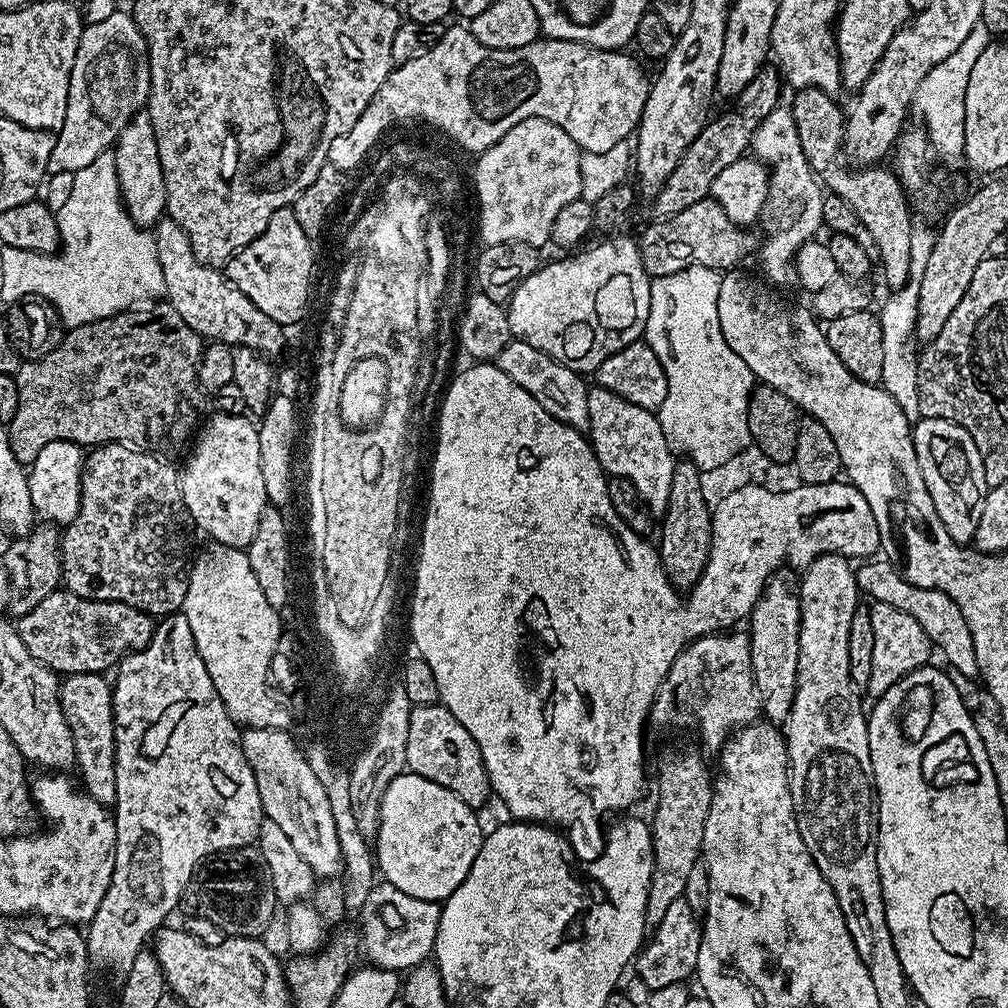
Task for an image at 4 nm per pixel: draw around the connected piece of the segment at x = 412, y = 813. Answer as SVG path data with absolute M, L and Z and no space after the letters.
M405 770L390 782L382 795L380 829L374 839L374 861L379 875L398 886L402 894L410 894L410 898L444 901L466 882L466 874L470 874L470 866L474 866L474 858L478 858L486 832L480 829L476 816L479 815L473 808L466 806L462 798L450 794L446 786L438 786L438 782L430 782L430 778Z

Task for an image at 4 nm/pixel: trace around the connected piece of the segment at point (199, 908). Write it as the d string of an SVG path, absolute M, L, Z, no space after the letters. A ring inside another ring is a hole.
M256 846L231 848L228 852L219 853L218 858L205 860L190 878L182 904L189 908L191 915L218 926L227 937L263 937L278 909L268 867ZM240 880L245 880L245 884L240 884Z

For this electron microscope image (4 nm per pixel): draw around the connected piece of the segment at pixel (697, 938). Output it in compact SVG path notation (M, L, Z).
M683 898L671 903L662 921L651 929L646 943L636 953L634 972L640 975L640 980L645 984L645 989L674 986L691 981L696 974L698 966L698 950L704 941L701 917L690 908L690 902Z

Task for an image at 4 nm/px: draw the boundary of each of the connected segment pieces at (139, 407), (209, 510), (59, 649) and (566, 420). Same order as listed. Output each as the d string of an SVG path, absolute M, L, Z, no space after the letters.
M152 302L147 306L137 306L105 320L67 329L61 335L59 343L55 345L52 352L46 353L44 357L37 360L23 361L20 369L15 374L18 382L18 410L14 413L14 418L7 421L10 446L14 450L14 458L18 458L18 462L22 465L31 465L32 460L38 458L38 450L42 450L42 446L47 446L49 442L58 442L59 440L72 440L75 444L81 446L128 444L130 442L131 447L157 454L168 454L164 452L170 451L171 448L182 447L187 442L188 435L191 434L192 436L197 431L202 420L200 403L203 402L203 394L205 395L205 393L202 391L199 380L199 366L205 347L205 341L200 335L194 330L190 330L190 326L186 326L186 321L182 319L182 314L178 314L178 310L174 310L174 306L167 302Z
M225 412L213 413L209 419L207 417L197 433L198 440L192 456L181 471L183 501L190 510L195 527L208 533L214 539L211 541L221 547L247 549L268 506L259 453L259 427L250 419L247 415L228 415Z
M67 590L51 592L30 614L15 621L16 632L26 650L30 650L38 663L57 674L107 673L107 668L115 669L125 656L147 648L156 625L149 612L126 602L91 600Z
M515 338L496 356L494 363L510 379L518 382L522 390L529 392L538 402L538 406L542 406L542 410L558 418L558 422L572 428L587 429L590 418L590 410L586 410L589 385L584 384L585 377L581 373L570 370L570 366L562 366L562 362L550 358L550 354L542 354L542 350L530 346L530 342Z

